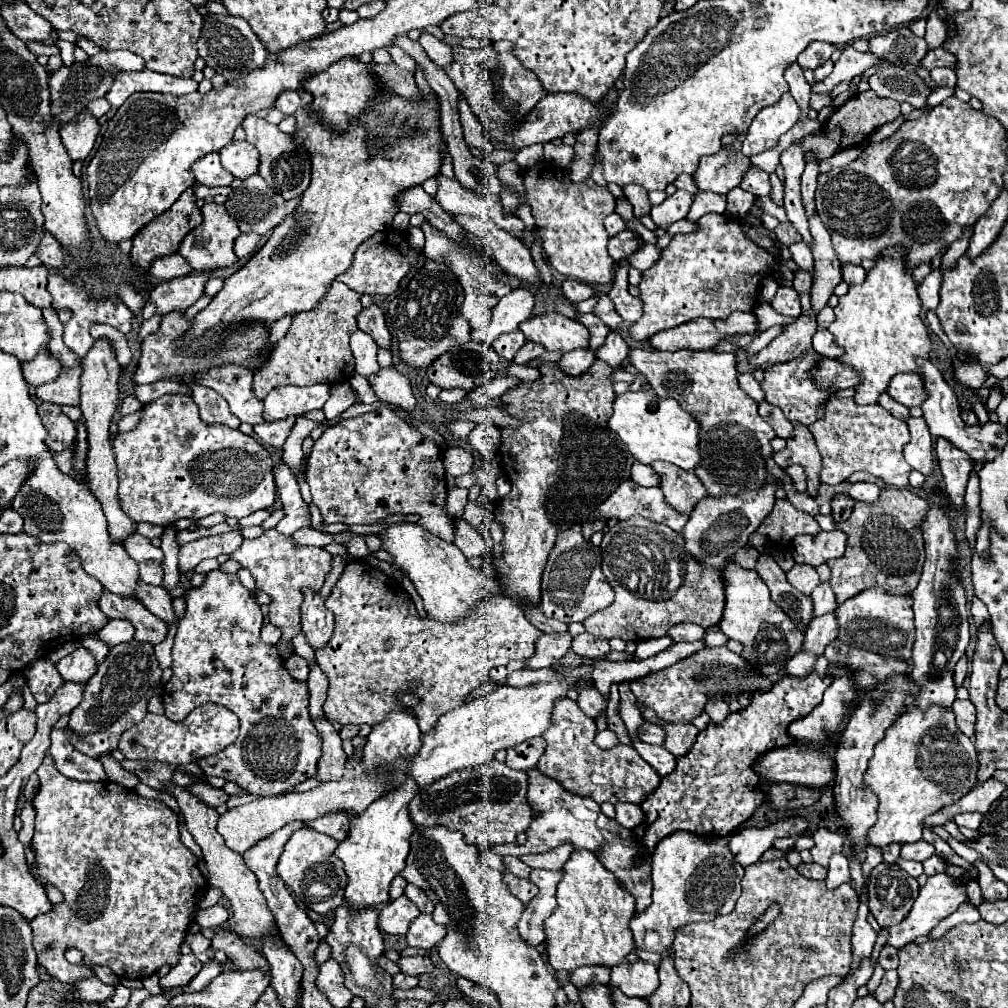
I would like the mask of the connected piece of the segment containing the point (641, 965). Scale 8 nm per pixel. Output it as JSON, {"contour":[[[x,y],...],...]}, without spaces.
{"contour":[[[637,960],[633,964],[621,962],[611,970],[611,986],[619,988],[627,996],[649,998],[659,986],[657,966],[643,960]]]}

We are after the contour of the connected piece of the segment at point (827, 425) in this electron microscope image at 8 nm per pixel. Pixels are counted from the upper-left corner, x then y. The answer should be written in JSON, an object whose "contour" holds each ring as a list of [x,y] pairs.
{"contour":[[[831,398],[825,406],[825,416],[809,426],[815,438],[817,450],[823,458],[823,468],[819,474],[821,484],[841,484],[853,472],[865,470],[879,476],[887,486],[907,488],[911,466],[903,458],[903,448],[909,442],[909,430],[905,420],[891,416],[879,404],[861,406],[853,398]]]}

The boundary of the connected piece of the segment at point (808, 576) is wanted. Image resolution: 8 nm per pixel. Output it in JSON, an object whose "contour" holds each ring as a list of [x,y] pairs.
{"contour":[[[795,564],[791,568],[791,572],[787,572],[787,580],[805,596],[811,596],[811,592],[815,590],[815,586],[821,584],[815,568],[805,566],[805,564]]]}

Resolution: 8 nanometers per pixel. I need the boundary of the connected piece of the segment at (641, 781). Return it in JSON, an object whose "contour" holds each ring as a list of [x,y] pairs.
{"contour":[[[563,698],[555,704],[551,730],[543,734],[547,740],[545,750],[545,776],[559,782],[565,790],[577,796],[589,796],[595,802],[633,802],[641,804],[653,790],[659,786],[661,778],[655,774],[643,758],[639,758],[637,750],[625,744],[617,744],[611,750],[601,750],[595,746],[593,738],[597,734],[595,720],[587,718],[583,710],[569,698]]]}

